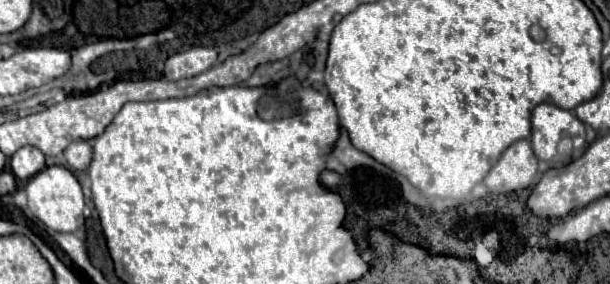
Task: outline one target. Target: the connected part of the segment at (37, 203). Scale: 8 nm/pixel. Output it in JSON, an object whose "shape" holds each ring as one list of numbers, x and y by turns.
{"shape":[[51,165,39,171,39,175,31,177,27,187,27,197,29,197,29,209,37,219,41,219,49,229,59,231,59,233,73,233,75,229,83,227,83,209,85,209,85,199,79,181,75,175,65,169,63,165]]}

